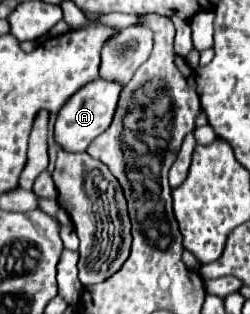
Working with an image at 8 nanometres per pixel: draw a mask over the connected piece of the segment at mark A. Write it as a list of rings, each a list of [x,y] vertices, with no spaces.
[[[99,78],[97,82],[89,82],[89,86],[83,86],[65,102],[65,106],[59,110],[57,122],[55,122],[55,140],[57,144],[67,152],[85,152],[87,146],[111,124],[111,118],[115,114],[115,106],[119,100],[121,84],[113,80]]]

